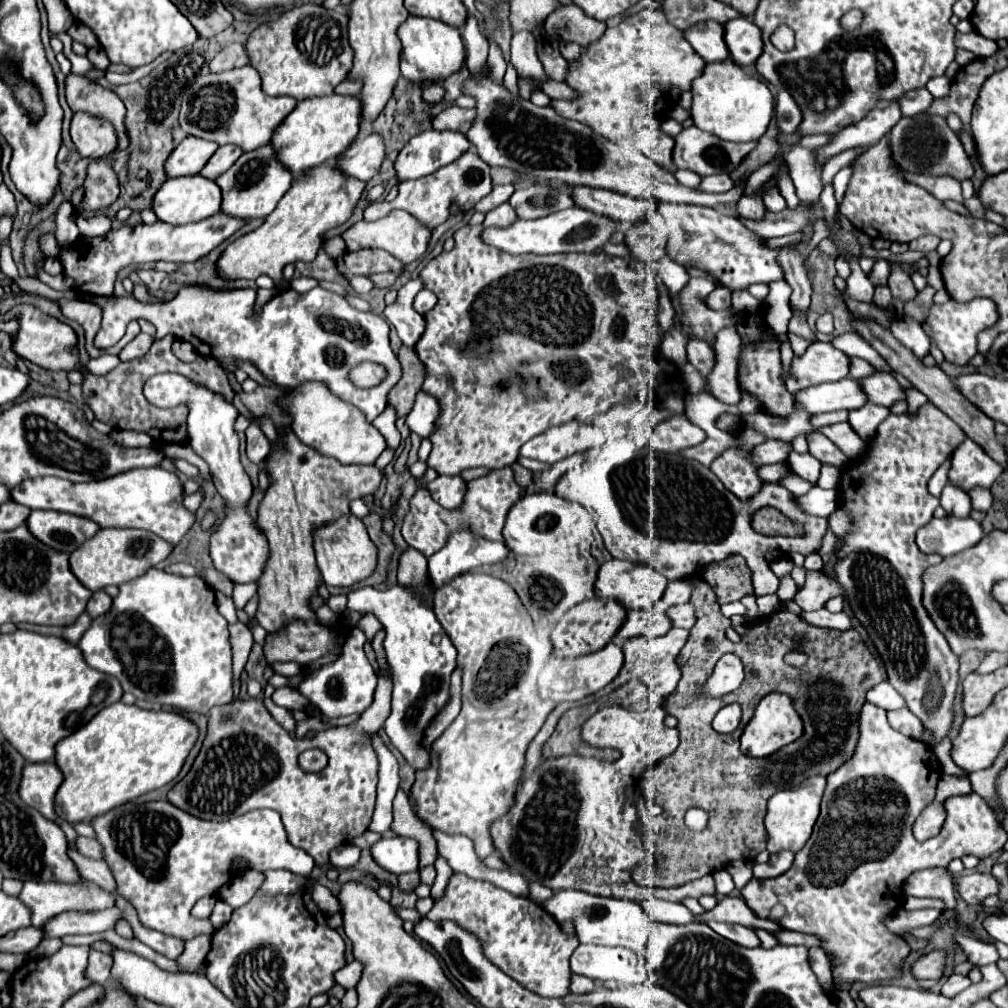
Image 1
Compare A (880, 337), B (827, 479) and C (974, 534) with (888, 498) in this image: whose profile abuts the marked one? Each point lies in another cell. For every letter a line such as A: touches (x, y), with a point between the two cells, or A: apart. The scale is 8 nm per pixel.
A: touches (949, 417)
B: touches (838, 478)
C: touches (918, 545)

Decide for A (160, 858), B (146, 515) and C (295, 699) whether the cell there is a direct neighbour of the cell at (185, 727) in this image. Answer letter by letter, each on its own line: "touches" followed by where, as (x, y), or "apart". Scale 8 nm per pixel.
A: touches (114, 808)
B: apart
C: apart

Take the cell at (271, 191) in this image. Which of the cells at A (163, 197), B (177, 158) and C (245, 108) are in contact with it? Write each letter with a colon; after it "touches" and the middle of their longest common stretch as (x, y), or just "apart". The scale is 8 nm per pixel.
A: touches (220, 194)
B: apart
C: touches (256, 147)

